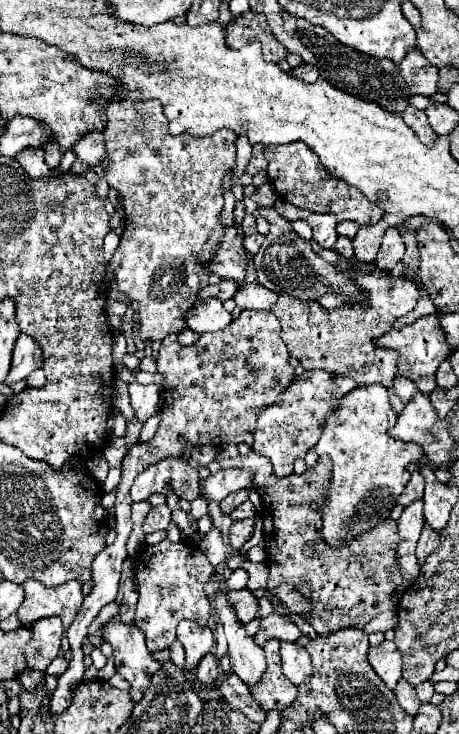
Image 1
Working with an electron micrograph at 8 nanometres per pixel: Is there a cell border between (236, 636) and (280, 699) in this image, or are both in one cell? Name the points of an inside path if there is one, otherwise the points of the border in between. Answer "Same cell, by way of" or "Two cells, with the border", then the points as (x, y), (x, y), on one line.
Two cells, with the border (250, 687), (255, 687), (256, 685), (259, 685), (259, 682), (262, 680), (264, 671), (267, 669), (264, 648)

